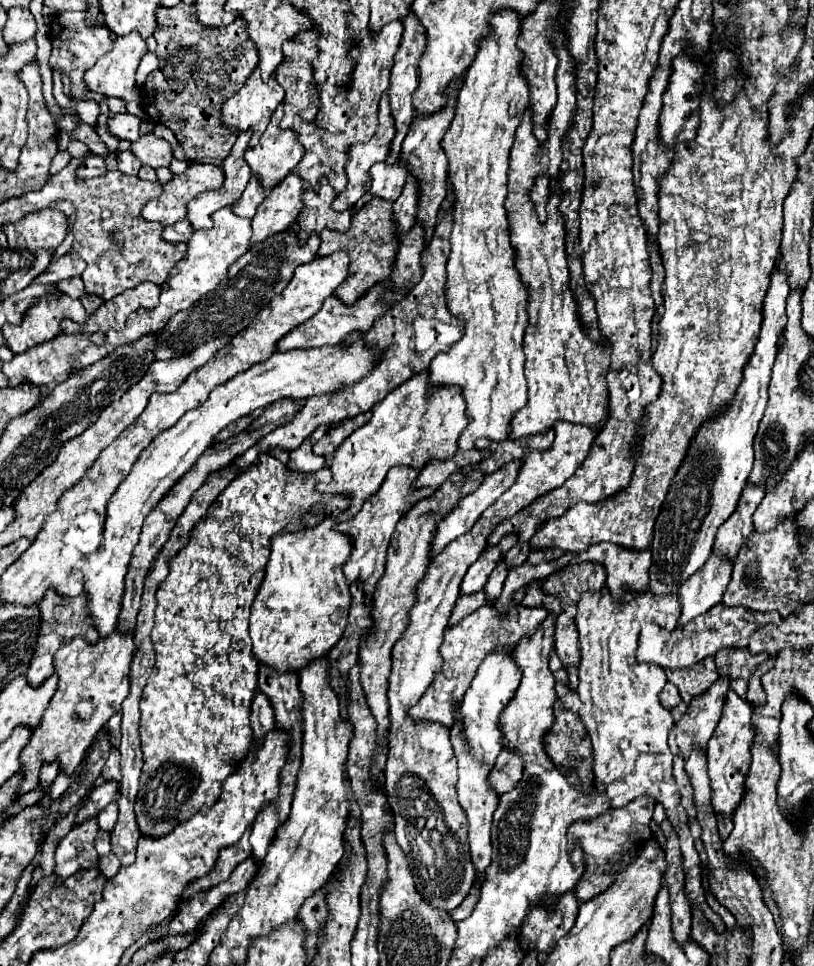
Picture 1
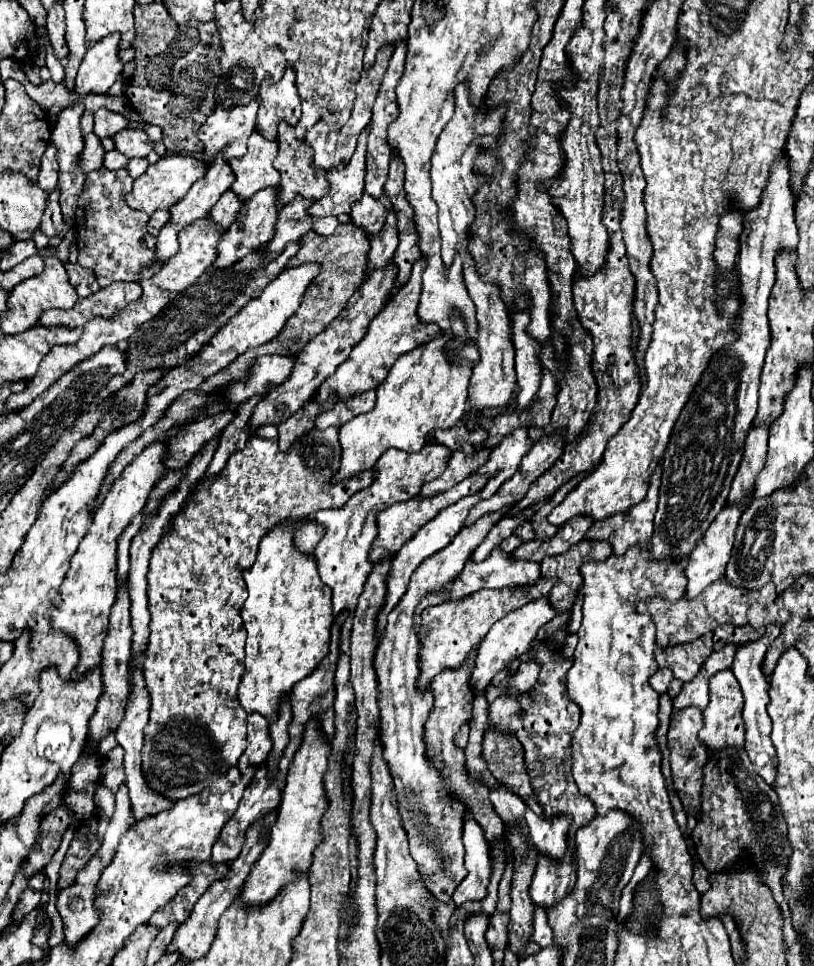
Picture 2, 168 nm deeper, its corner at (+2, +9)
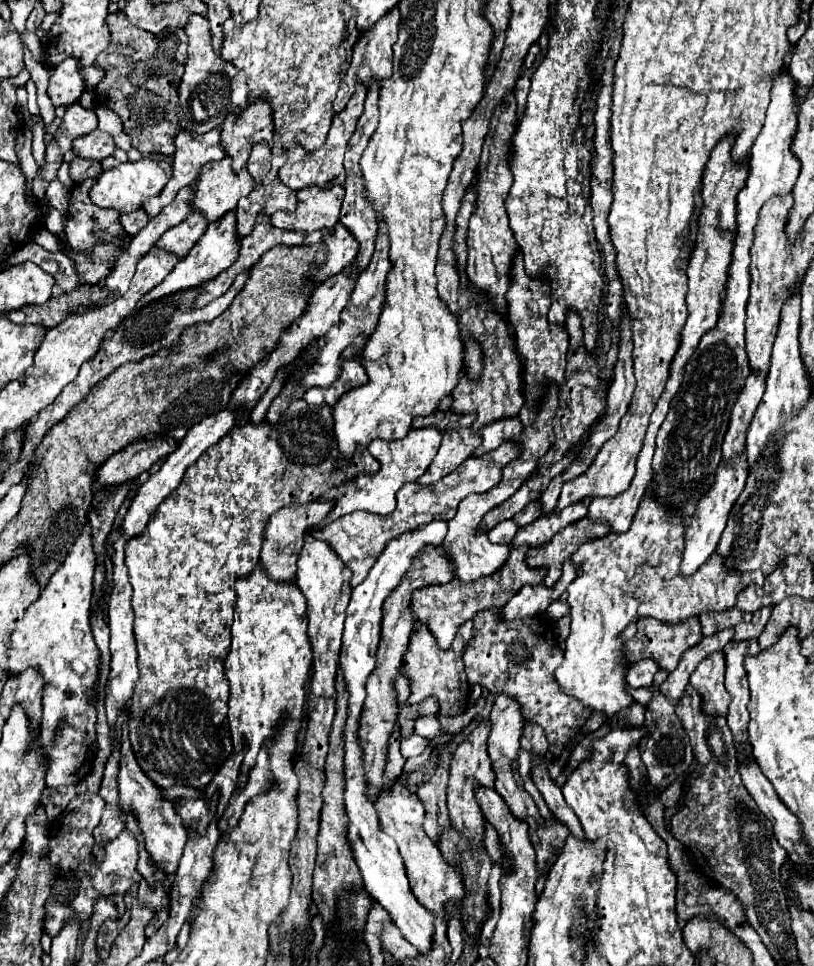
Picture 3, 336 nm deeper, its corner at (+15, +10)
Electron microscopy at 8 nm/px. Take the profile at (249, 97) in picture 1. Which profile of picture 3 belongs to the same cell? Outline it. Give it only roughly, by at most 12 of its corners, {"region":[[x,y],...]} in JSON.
{"region":[[219,128],[175,138],[173,176],[141,208],[149,218],[195,182],[201,166],[221,158]]}

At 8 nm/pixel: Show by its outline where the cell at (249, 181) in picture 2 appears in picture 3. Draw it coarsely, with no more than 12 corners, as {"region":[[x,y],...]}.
{"region":[[231,158],[209,162],[195,180],[191,210],[207,222],[235,210],[253,178]]}

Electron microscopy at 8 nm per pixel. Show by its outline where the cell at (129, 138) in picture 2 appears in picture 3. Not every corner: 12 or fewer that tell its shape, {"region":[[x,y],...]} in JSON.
{"region":[[103,130],[73,140],[79,158],[103,160],[115,152],[113,136]]}

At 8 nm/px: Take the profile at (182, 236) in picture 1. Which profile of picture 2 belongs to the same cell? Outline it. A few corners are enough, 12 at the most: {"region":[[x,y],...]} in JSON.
{"region":[[166,209],[150,217],[148,231],[158,235],[162,225],[170,219],[170,213]]}

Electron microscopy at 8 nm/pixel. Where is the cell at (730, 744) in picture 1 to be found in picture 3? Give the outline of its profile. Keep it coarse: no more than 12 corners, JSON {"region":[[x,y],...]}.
{"region":[[713,652],[691,674],[711,716],[727,714],[725,656]]}

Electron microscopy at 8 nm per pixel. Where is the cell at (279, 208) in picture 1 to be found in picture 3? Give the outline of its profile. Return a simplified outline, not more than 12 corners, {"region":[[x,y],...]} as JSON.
{"region":[[235,212],[209,224],[191,252],[135,310],[201,286],[237,260]]}

